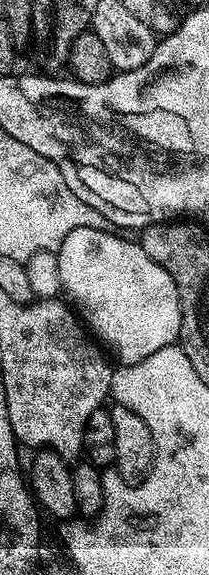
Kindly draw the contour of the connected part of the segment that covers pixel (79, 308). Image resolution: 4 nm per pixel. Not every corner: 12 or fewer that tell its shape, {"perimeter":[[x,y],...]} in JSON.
{"perimeter":[[73,228],[62,293],[127,366],[176,345],[173,276],[138,241]]}

